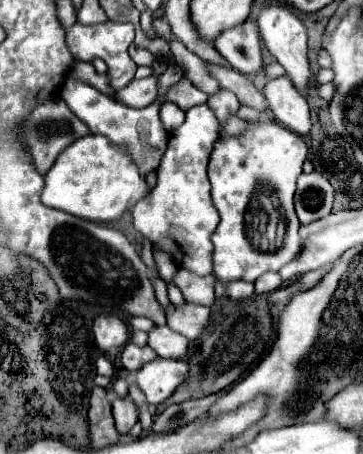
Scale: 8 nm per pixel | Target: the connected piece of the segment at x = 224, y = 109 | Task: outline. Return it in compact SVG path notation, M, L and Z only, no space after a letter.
M219 90L217 94L209 96L209 102L207 102L207 104L209 104L209 108L215 112L215 116L219 118L219 124L221 124L219 136L225 136L223 126L225 126L227 118L229 118L231 114L237 114L237 110L241 108L239 100L237 100L235 94L231 94L229 90Z

